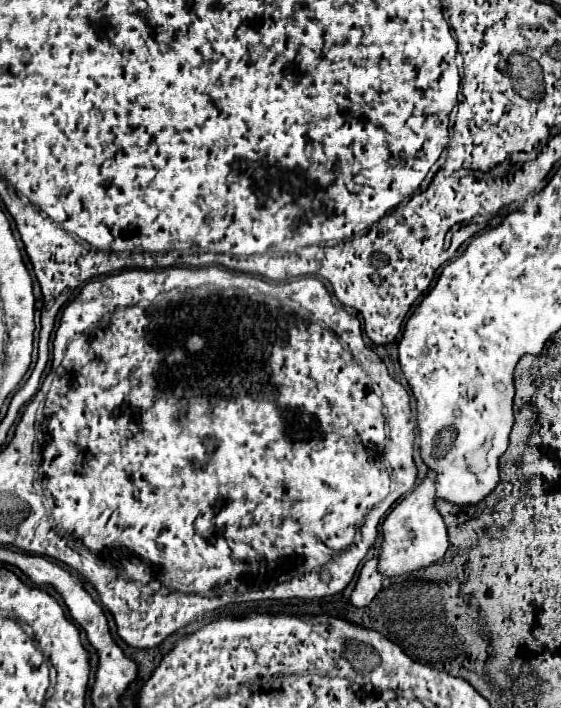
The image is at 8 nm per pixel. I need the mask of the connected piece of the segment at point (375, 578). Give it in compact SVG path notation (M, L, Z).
M371 558L363 564L361 572L359 572L359 580L355 584L355 590L349 598L349 602L355 608L365 608L371 604L371 600L377 596L377 592L381 590L383 584L383 576L377 572L377 560Z

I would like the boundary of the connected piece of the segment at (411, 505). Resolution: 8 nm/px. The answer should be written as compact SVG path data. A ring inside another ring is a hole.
M433 472L427 474L427 478L411 492L403 502L399 502L393 512L383 520L381 534L381 552L377 556L379 560L379 572L383 572L385 578L395 578L403 574L411 574L419 568L427 568L429 564L441 560L447 552L447 526L441 518L441 514L435 508L435 476Z

